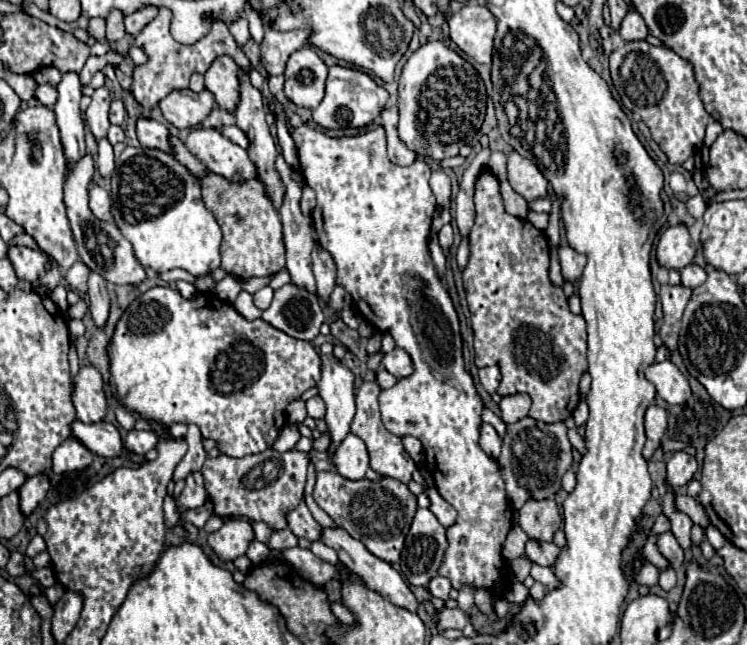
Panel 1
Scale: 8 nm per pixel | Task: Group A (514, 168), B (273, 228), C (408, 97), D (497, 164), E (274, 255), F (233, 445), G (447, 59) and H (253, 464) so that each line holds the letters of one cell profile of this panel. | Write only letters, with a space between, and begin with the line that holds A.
A
B E
C G
D
F
H

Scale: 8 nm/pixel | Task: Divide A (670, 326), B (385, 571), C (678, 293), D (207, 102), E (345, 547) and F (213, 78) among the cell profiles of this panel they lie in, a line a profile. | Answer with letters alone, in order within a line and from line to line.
A C
B E
D
F

